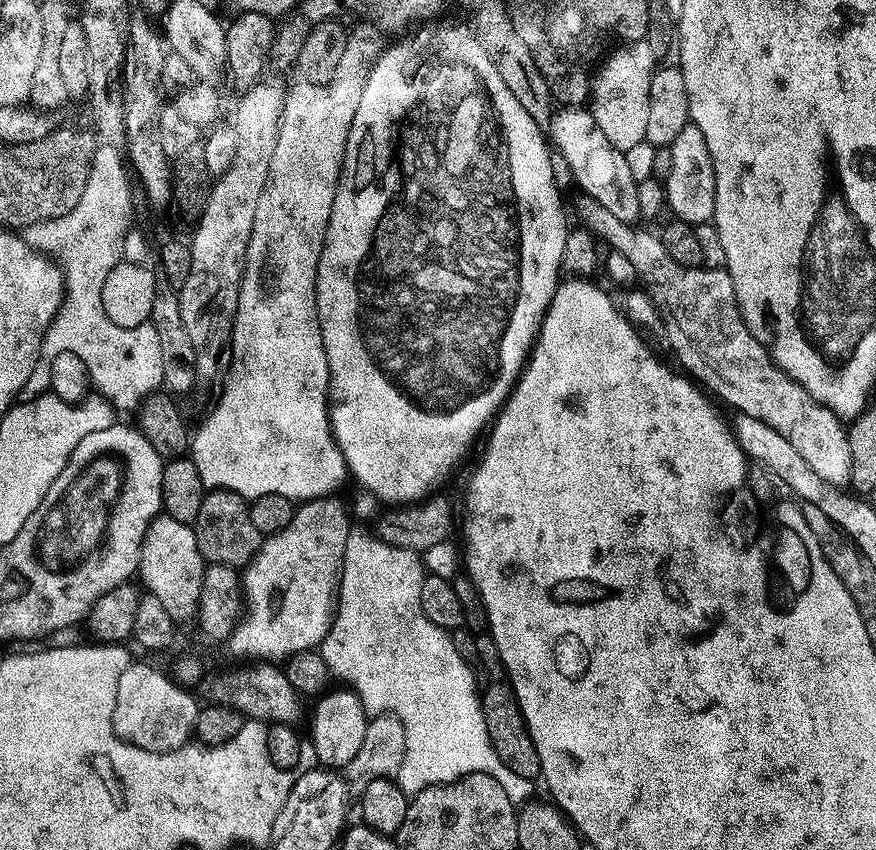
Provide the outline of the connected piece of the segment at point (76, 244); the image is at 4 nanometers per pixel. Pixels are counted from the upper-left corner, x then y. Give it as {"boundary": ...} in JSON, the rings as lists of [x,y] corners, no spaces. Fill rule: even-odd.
{"boundary":[[[112,146],[101,147],[96,154],[95,162],[92,163],[92,173],[88,179],[86,194],[82,194],[82,202],[78,202],[78,206],[74,206],[74,210],[70,210],[70,214],[66,214],[63,220],[31,229],[26,239],[37,252],[55,260],[64,271],[66,303],[49,328],[52,340],[56,340],[56,344],[52,344],[52,352],[69,352],[77,355],[86,366],[91,387],[103,396],[113,409],[121,413],[135,413],[157,391],[154,385],[148,384],[148,356],[140,352],[140,348],[144,348],[148,340],[144,340],[144,336],[132,336],[132,329],[112,328],[111,324],[101,319],[101,308],[98,306],[102,300],[100,296],[105,292],[105,285],[113,279],[112,271],[115,270],[116,263],[121,263],[124,236],[133,223],[132,192],[128,189],[129,169],[126,167],[125,157],[121,153],[119,156],[116,151],[117,149]],[[104,344],[120,344],[120,348],[108,348],[108,376],[104,376]],[[128,344],[132,344],[132,356],[124,352]]]}

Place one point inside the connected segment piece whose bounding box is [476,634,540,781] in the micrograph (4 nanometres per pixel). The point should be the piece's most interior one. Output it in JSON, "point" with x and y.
{"point":[509,735]}

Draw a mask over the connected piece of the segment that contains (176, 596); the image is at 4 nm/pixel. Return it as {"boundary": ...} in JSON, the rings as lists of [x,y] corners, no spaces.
{"boundary":[[[161,514],[148,525],[144,549],[140,555],[139,579],[144,579],[143,587],[162,602],[166,614],[177,622],[197,619],[200,600],[204,594],[204,574],[206,561],[198,550],[196,530],[191,524],[174,522],[167,514]]]}

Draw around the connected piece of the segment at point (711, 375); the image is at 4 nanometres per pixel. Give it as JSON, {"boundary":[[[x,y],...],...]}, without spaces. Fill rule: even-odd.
{"boundary":[[[593,207],[591,211],[587,227],[601,241],[604,239],[611,251],[624,255],[632,263],[637,281],[661,312],[669,335],[671,355],[676,355],[675,363],[693,381],[699,382],[705,389],[712,388],[711,395],[717,401],[725,400],[730,407],[737,408],[740,416],[749,416],[758,422],[764,422],[766,426],[770,426],[770,430],[778,430],[778,434],[782,434],[782,438],[786,438],[786,442],[790,442],[790,446],[798,450],[798,455],[812,467],[818,478],[837,486],[847,485],[850,481],[850,446],[845,425],[826,405],[820,404],[805,388],[798,386],[794,378],[786,375],[772,360],[772,353],[762,346],[762,342],[758,342],[758,338],[754,338],[754,334],[750,334],[740,313],[730,274],[725,269],[678,266],[678,262],[674,262],[674,258],[666,254],[659,235],[638,232],[635,227],[614,218],[614,214],[610,214],[610,210],[605,208]]]}

